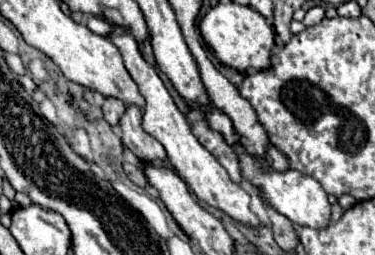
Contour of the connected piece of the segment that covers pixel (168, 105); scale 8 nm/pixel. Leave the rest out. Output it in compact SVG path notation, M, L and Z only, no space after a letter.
M128 33L126 35L110 35L110 41L120 49L122 57L124 57L124 65L126 65L130 77L138 85L142 97L146 99L144 119L142 119L142 125L144 125L146 133L150 133L154 139L158 139L164 145L164 149L168 153L168 161L172 163L176 173L182 177L182 181L188 183L188 187L194 191L194 195L200 201L208 203L210 207L216 207L216 209L224 211L234 221L238 221L238 223L242 223L246 227L258 227L260 219L258 219L258 215L254 215L250 211L250 195L242 189L242 185L236 185L234 181L230 181L230 177L226 175L226 169L192 135L186 117L180 113L180 109L172 101L168 89L162 85L162 79L158 77L154 67L150 67L144 61L142 53L138 51L138 43L134 41L134 37L128 35Z

